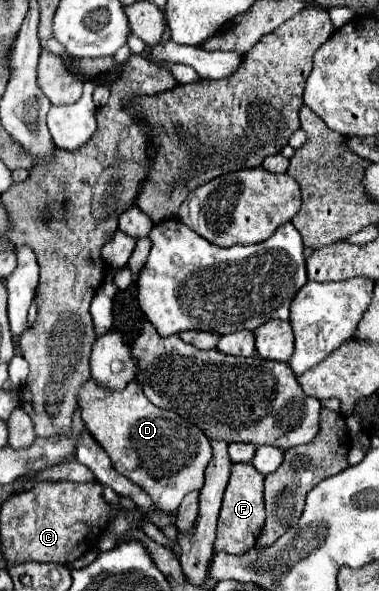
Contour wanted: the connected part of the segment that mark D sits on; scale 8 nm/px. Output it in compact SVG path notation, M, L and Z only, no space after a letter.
M91 379L79 391L83 421L93 439L109 455L113 469L141 487L161 511L177 511L183 497L203 487L205 469L211 461L211 445L205 433L177 415L155 407L135 381L123 391L103 391Z

